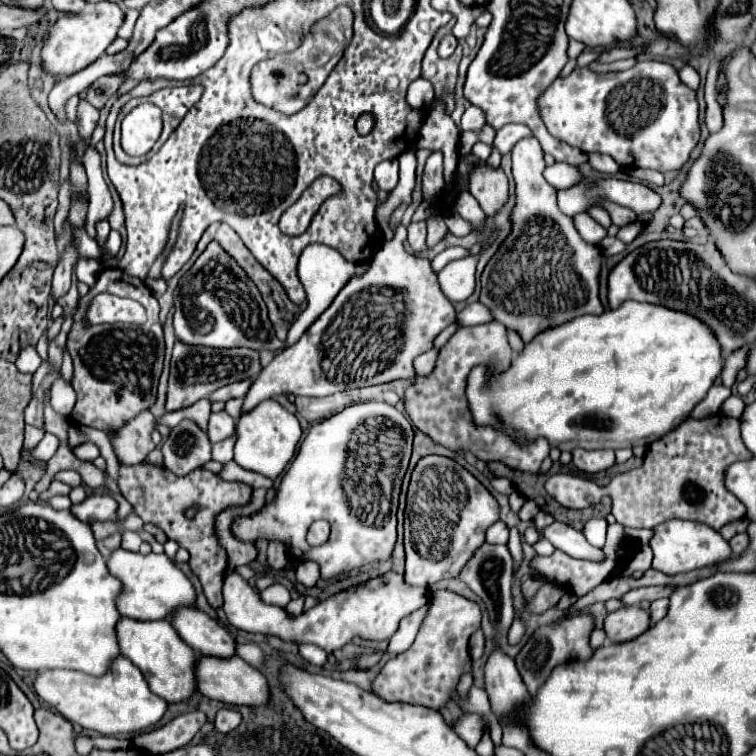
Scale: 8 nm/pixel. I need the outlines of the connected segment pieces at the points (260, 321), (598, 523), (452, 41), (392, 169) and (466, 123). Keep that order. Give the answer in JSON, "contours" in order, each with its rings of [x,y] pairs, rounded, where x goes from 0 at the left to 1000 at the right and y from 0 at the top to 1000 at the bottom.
{"contours":[[[[280,317],[275,328],[262,339],[257,352],[238,368],[235,381],[230,386],[230,439],[235,450],[243,450],[246,455],[257,458],[280,458],[280,460],[312,460],[312,458],[325,458],[336,463],[373,463],[376,452],[370,452],[360,437],[360,429],[354,423],[354,407],[347,397],[344,384],[328,362],[312,349],[312,344],[304,336],[296,336],[296,328]]],[[[783,685],[780,690],[778,690],[778,696],[772,696],[772,709],[775,709],[775,714],[778,717],[783,717],[786,722],[791,722],[791,725],[796,725],[799,720],[802,720],[802,688],[796,688],[796,685]]],[[[599,45],[590,46],[587,49],[587,53],[582,56],[582,74],[595,74],[598,69],[603,66],[603,62],[606,60],[606,53]]],[[[524,212],[505,214],[503,220],[497,220],[495,238],[497,238],[500,249],[505,249],[511,254],[524,249],[524,243],[526,243],[526,217],[524,217]]],[[[622,140],[622,143],[614,148],[611,161],[608,161],[611,172],[630,172],[630,169],[638,169],[640,164],[643,164],[643,156],[640,156],[638,146],[632,146],[630,140]]]]}

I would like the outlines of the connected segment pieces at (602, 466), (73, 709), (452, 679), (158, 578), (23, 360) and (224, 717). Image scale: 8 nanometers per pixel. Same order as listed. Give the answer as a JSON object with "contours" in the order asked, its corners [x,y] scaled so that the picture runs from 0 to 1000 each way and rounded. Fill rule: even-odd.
{"contours":[[[[762,593],[762,598],[757,598],[759,603],[759,616],[770,624],[786,627],[794,622],[802,622],[807,616],[815,614],[815,603],[810,595],[788,595],[788,598],[775,598],[770,593]]],[[[159,868],[153,878],[148,878],[146,889],[122,897],[111,889],[101,886],[58,886],[50,892],[45,902],[48,918],[53,926],[71,934],[87,952],[124,966],[135,974],[156,974],[156,971],[185,971],[212,955],[220,944],[222,929],[198,915],[196,902],[185,884],[180,884],[169,870]]],[[[593,780],[571,783],[571,807],[566,810],[548,852],[511,876],[492,902],[492,915],[511,929],[556,931],[571,939],[587,937],[598,926],[611,892],[624,889],[619,849],[622,841],[635,833],[635,817],[630,796]]],[[[151,728],[143,738],[143,754],[153,765],[161,767],[164,772],[164,786],[159,788],[159,812],[177,817],[177,820],[220,820],[238,804],[259,804],[259,780],[251,770],[251,765],[220,735],[220,733],[196,733],[188,735],[183,730],[169,730],[169,728]]],[[[34,458],[29,466],[26,466],[26,471],[24,471],[24,476],[21,476],[21,487],[26,489],[26,492],[40,492],[40,495],[45,495],[48,489],[50,489],[50,484],[53,484],[53,479],[56,479],[56,474],[53,474],[53,468],[48,466],[48,458]]],[[[294,937],[288,944],[286,944],[286,968],[288,971],[302,971],[304,966],[310,966],[315,958],[317,958],[317,944],[312,939],[302,939],[302,937]]]]}

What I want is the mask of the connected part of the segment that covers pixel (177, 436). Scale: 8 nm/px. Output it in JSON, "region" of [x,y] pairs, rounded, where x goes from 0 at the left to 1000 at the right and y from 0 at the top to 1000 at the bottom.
{"region":[[[241,556],[214,587],[217,614],[233,630],[243,630],[278,608],[278,582],[257,556]]]}

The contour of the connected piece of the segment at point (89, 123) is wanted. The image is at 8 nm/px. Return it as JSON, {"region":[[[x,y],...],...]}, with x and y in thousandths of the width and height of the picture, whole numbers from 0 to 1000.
{"region":[[[108,130],[106,138],[103,138],[103,159],[101,159],[101,167],[103,167],[103,177],[106,177],[106,183],[111,188],[119,185],[127,164],[130,164],[130,146],[122,138],[116,138],[114,130]]]}

